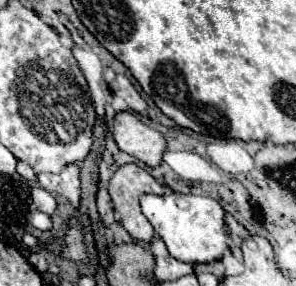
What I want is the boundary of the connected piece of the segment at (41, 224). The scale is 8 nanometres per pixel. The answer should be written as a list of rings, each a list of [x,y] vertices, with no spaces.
[[[34,211],[32,213],[32,225],[40,231],[50,231],[52,229],[52,219],[48,213],[42,213],[42,211]]]

